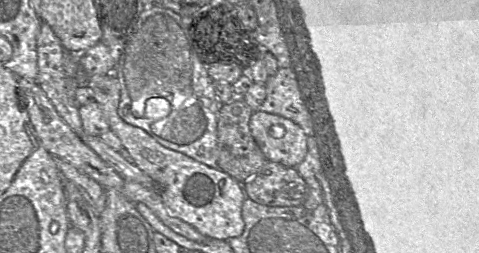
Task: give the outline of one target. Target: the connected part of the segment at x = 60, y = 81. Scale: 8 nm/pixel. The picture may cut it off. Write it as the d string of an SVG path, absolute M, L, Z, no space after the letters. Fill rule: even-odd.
M42 22L37 39L38 76L35 83L46 93L64 122L83 135L79 105L69 90L64 67L65 50L52 28Z

